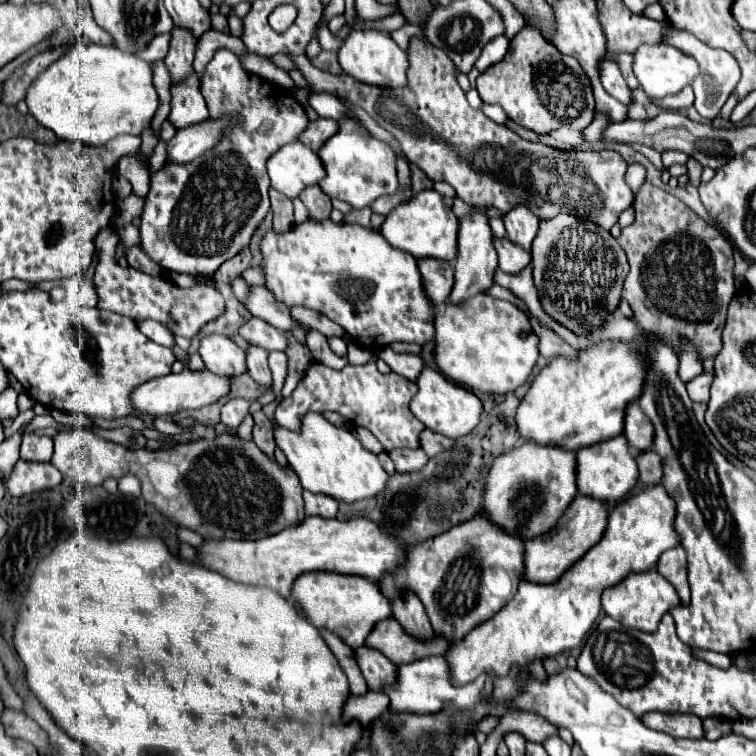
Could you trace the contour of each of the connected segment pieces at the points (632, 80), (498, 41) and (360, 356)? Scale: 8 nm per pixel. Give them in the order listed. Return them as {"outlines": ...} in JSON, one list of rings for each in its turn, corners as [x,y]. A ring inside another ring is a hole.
{"outlines":[[[[618,54],[618,56],[616,56],[616,64],[618,64],[618,68],[620,68],[620,72],[622,72],[624,80],[626,80],[626,84],[630,86],[630,90],[634,90],[634,88],[638,86],[638,80],[636,80],[636,76],[634,76],[634,72],[632,72],[634,56],[632,56],[632,54]]],[[[504,34],[498,36],[498,38],[494,38],[494,40],[490,40],[490,42],[484,46],[484,50],[482,50],[482,54],[480,54],[480,58],[476,60],[474,66],[476,66],[480,72],[484,72],[488,66],[500,62],[500,60],[506,56],[508,46],[510,46],[510,38],[504,36]]],[[[350,342],[347,345],[348,361],[350,364],[365,364],[370,361],[374,352],[364,348],[364,346],[358,344],[357,342]]]]}

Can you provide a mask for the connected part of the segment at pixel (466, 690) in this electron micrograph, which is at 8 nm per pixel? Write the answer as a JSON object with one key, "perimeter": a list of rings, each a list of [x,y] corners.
{"perimeter":[[[428,656],[418,662],[410,662],[410,666],[398,668],[398,682],[394,686],[384,688],[390,696],[390,708],[396,712],[412,712],[412,714],[436,714],[446,702],[454,702],[454,706],[474,706],[478,702],[478,694],[482,690],[482,678],[454,688],[450,684],[450,676],[446,670],[446,660],[442,656]]]}

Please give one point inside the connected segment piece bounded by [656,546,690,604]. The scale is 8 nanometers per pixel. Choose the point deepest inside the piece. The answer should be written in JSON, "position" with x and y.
{"position":[672,565]}

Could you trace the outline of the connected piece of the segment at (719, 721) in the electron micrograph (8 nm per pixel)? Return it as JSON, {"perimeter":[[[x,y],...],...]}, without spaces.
{"perimeter":[[[706,718],[703,722],[704,737],[708,740],[717,740],[718,738],[732,733],[731,722],[723,718]]]}

